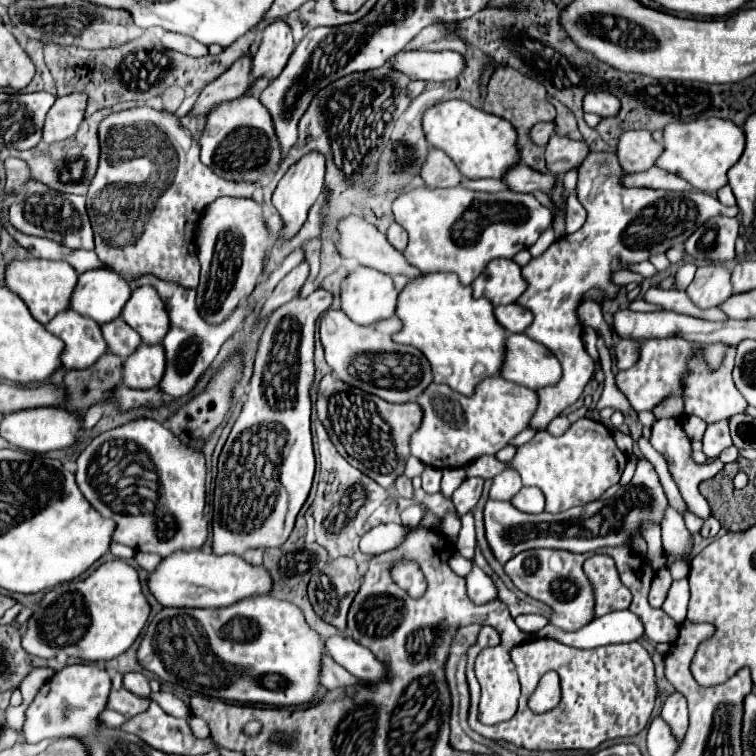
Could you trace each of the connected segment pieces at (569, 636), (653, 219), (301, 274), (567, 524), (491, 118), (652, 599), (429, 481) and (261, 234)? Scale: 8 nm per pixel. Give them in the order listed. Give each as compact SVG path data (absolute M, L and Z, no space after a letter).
M629 609L609 612L595 618L587 626L575 632L563 632L551 624L539 630L539 636L547 636L575 648L597 648L605 644L625 644L643 638L645 628L641 620Z
M591 152L579 166L577 198L587 210L585 224L565 238L555 240L543 256L533 258L523 266L523 276L529 288L517 304L529 308L535 316L527 328L527 336L547 346L563 366L563 378L553 388L541 388L539 408L531 420L531 428L545 430L545 426L559 416L567 406L577 402L589 378L593 376L595 362L583 348L579 330L579 306L583 294L593 288L603 292L603 300L615 300L621 286L611 280L615 270L627 270L631 264L649 260L655 254L665 254L675 244L683 244L695 228L713 216L737 216L739 208L727 208L717 198L689 190L689 192L663 192L653 188L629 188L623 184L625 172L619 168L615 152Z
M301 262L297 268L293 268L293 270L275 286L275 290L271 292L271 296L265 300L265 304L261 306L259 318L265 320L265 316L269 316L275 308L279 308L279 306L283 306L285 302L293 300L293 298L299 294L303 282L307 280L307 274L309 274L307 262Z
M637 458L637 468L635 468L635 476L633 480L623 486L613 498L607 500L595 500L591 504L583 504L583 506L575 506L571 510L559 512L559 514L525 514L519 512L511 502L493 502L487 500L485 504L485 532L487 532L487 540L489 546L493 550L493 554L497 556L497 560L501 564L505 564L507 560L511 560L513 556L517 556L523 550L531 550L531 548L559 548L559 550L569 550L569 552L597 552L601 548L607 546L627 546L631 548L631 542L635 536L643 536L643 522L655 522L661 524L663 516L667 510L667 496L663 492L663 486L659 482L659 476L653 468L653 464L647 458Z
M447 100L431 106L423 116L425 138L433 148L443 150L469 180L503 178L515 164L521 162L515 128L485 110L477 110L463 100Z
M665 568L655 574L655 580L653 580L651 592L649 592L649 604L651 604L653 608L659 608L659 606L665 602L667 592L669 592L669 588L671 588L671 582L673 582L673 580L671 580L671 574L669 574Z
M425 466L425 470L423 470L421 478L423 478L423 490L425 490L425 492L429 492L429 494L435 494L435 492L439 492L441 470L435 470L435 468L429 468L429 466Z
M223 196L205 208L201 218L201 234L197 238L197 254L201 262L201 282L197 286L197 308L209 324L221 324L247 298L259 282L267 264L275 234L267 228L261 202L253 198Z

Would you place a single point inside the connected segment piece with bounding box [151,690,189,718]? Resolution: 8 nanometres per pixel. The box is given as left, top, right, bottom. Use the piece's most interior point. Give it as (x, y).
(170, 703)

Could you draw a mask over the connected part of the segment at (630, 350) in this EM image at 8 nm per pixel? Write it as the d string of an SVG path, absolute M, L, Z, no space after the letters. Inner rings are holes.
M631 340L615 342L613 352L615 352L615 358L617 358L617 366L621 370L625 370L625 368L633 366L633 362L637 362L637 348L639 346L635 342L631 342Z

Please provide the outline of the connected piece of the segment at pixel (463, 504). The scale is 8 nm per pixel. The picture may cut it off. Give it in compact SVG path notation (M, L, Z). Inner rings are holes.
M465 478L461 488L455 490L453 494L453 504L455 504L455 510L463 516L465 512L473 510L473 506L479 502L481 498L481 492L483 492L483 484L485 480L483 478Z

